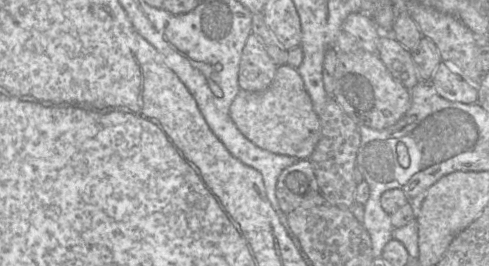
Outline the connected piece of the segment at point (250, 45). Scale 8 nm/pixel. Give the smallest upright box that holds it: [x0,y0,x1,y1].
[238,35,277,92]

